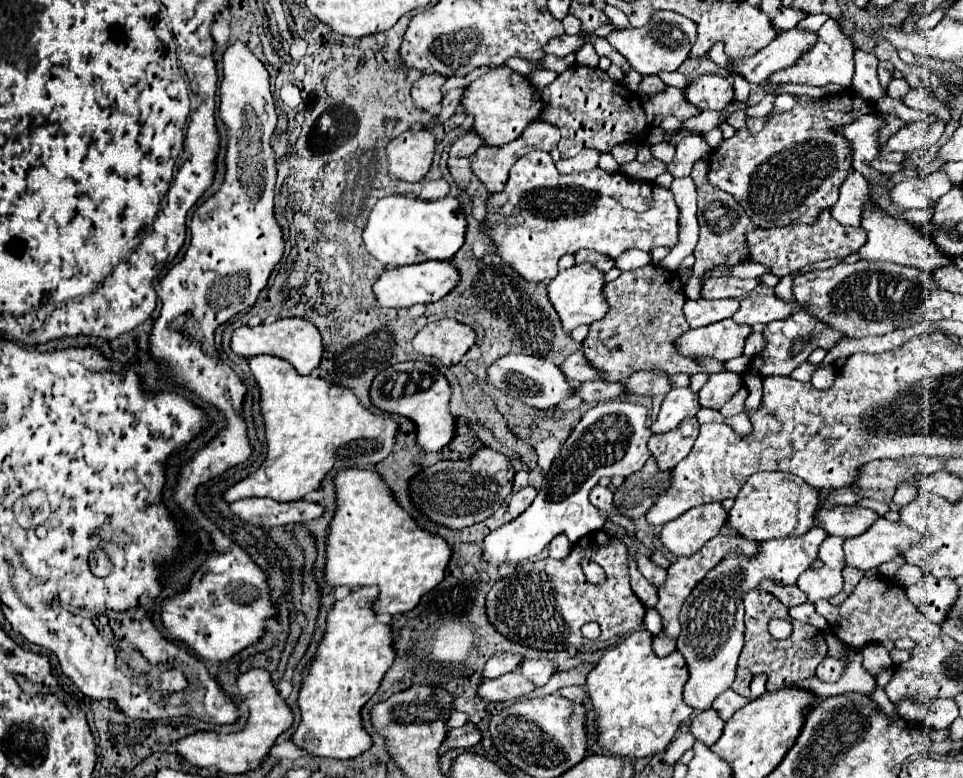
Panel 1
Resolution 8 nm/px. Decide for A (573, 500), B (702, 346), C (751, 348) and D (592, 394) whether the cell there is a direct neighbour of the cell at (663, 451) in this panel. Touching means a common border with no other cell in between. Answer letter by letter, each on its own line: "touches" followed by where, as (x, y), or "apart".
A: touches (648, 447)
B: apart
C: apart
D: apart

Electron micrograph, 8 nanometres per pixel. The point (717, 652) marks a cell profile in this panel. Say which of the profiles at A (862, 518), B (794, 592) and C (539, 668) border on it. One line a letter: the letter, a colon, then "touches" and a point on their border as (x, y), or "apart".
A: touches (823, 529)
B: touches (775, 583)
C: apart

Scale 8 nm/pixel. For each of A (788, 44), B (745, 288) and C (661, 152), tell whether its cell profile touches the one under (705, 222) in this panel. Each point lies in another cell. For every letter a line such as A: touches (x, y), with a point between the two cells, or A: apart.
A: apart
B: touches (701, 288)
C: apart

